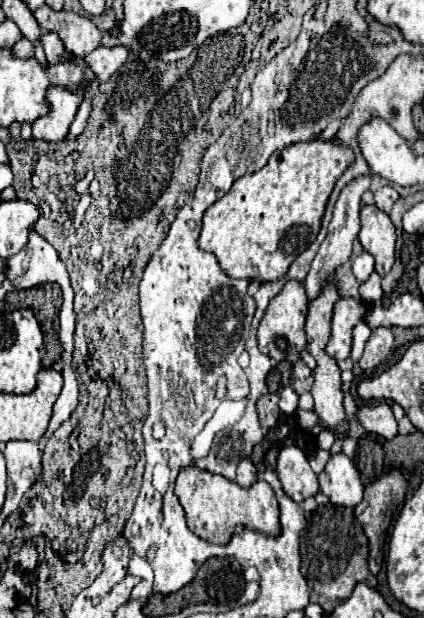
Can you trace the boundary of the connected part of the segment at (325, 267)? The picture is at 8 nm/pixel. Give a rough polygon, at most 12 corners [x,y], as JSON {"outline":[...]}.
{"outline":[[360,175],[342,191],[328,235],[306,277],[314,299],[338,265],[350,259],[360,231],[360,197],[372,177]]}

